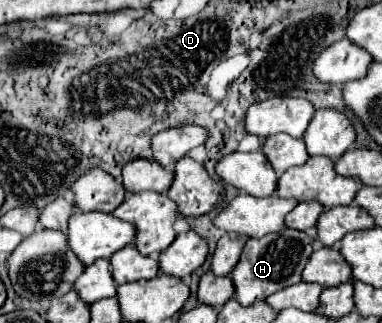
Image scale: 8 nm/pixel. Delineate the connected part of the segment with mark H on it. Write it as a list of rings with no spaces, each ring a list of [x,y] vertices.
[[[284,228],[282,232],[248,240],[242,250],[240,262],[230,272],[236,288],[234,298],[240,304],[250,306],[258,300],[266,300],[268,296],[286,286],[302,282],[302,268],[306,266],[306,260],[310,260],[310,252],[314,252],[314,238],[294,228]]]

